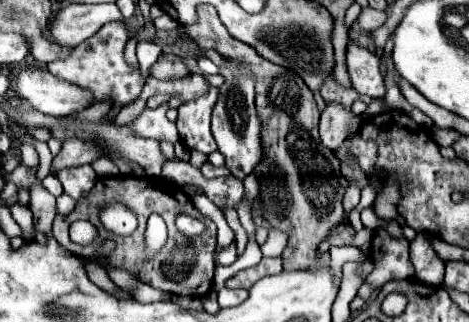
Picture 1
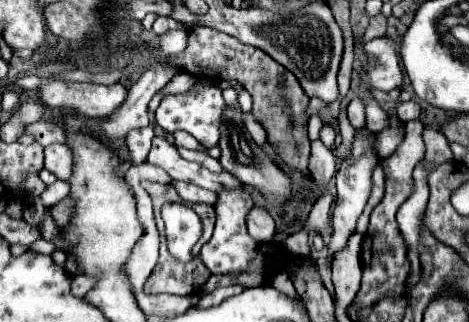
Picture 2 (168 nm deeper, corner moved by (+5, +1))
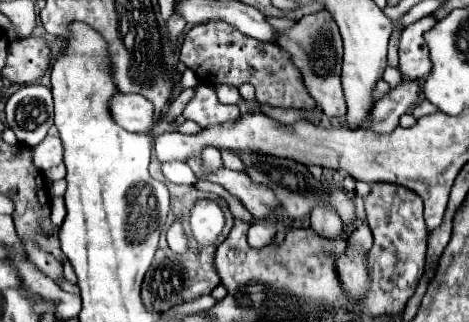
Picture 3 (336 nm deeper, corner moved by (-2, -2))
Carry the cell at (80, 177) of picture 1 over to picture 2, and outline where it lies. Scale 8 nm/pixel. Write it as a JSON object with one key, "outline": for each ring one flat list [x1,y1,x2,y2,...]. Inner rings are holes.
{"outline":[[52,144,44,150,44,168,56,174,58,180,68,182,72,176,72,150,66,144]]}

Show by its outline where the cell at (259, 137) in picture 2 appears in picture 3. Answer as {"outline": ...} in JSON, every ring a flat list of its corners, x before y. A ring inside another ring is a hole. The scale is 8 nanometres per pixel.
{"outline":[[217,85,215,93,219,95,221,103,237,103,241,99,237,87,229,87,229,85]]}

